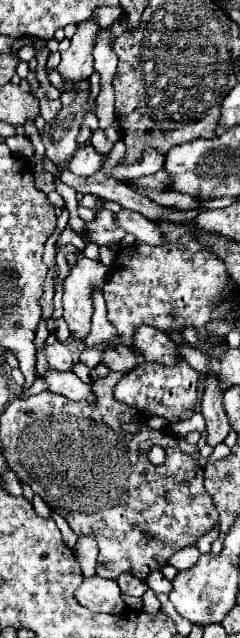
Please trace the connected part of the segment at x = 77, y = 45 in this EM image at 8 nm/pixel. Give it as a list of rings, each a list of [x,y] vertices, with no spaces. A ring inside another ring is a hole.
[[[93,17],[87,19],[85,23],[79,23],[79,29],[71,39],[71,47],[65,53],[61,53],[61,63],[57,67],[63,81],[79,83],[91,77],[93,73],[91,51],[93,51],[93,41],[97,31],[99,25],[93,21]]]

